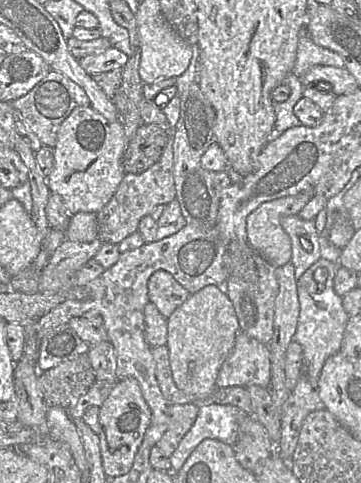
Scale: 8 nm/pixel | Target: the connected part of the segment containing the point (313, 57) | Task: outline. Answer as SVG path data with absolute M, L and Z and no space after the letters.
M304 28L299 36L292 74L301 78L315 65L345 68L344 60L338 53L315 44Z

